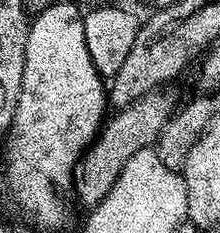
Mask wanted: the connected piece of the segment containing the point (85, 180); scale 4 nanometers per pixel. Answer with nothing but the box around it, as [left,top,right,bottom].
[74,90,176,209]

